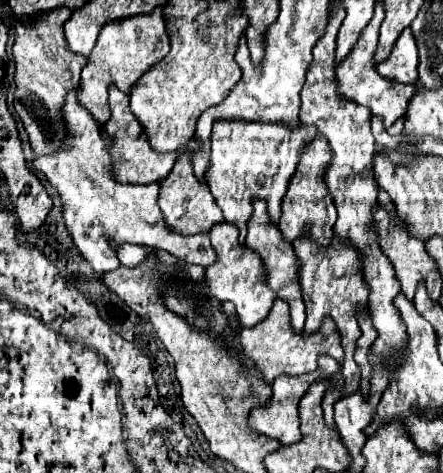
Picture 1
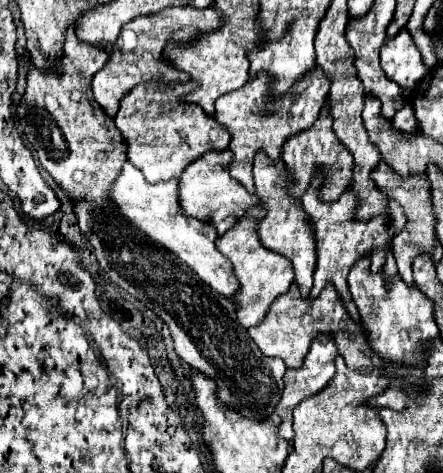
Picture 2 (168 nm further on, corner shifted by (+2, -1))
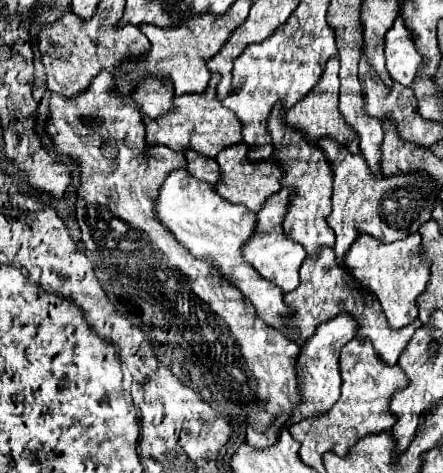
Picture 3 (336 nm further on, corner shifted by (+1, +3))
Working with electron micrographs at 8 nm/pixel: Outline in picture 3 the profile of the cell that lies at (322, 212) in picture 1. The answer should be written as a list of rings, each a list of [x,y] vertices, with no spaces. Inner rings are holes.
[[[335,56],[325,66],[325,72],[321,74],[319,84],[305,96],[305,100],[297,102],[293,108],[287,110],[285,120],[291,128],[305,132],[309,142],[317,142],[319,138],[329,136],[329,138],[337,140],[339,144],[343,144],[349,152],[355,154],[355,152],[359,152],[359,136],[357,136],[357,132],[353,132],[349,128],[349,124],[345,124],[345,118],[341,118],[341,112],[339,112],[339,76],[337,74],[339,74],[339,58]]]

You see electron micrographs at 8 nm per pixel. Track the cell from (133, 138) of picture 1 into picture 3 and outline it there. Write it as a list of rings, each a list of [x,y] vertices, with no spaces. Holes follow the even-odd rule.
[[[183,94],[183,96],[177,96],[173,102],[175,102],[177,110],[167,112],[165,116],[161,116],[157,120],[143,116],[149,146],[163,144],[171,150],[183,152],[191,144],[191,146],[195,146],[197,152],[215,158],[223,148],[243,142],[241,140],[241,122],[237,120],[235,112],[225,108],[217,98],[211,100],[205,94]]]

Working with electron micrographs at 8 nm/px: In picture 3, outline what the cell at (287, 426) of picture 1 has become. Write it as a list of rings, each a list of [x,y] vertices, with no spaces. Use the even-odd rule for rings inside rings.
[[[341,312],[339,316],[335,316],[333,320],[321,324],[317,328],[317,332],[309,338],[309,346],[305,342],[299,362],[297,362],[299,388],[301,388],[303,402],[295,408],[291,422],[299,422],[301,418],[311,418],[313,414],[319,414],[319,412],[329,412],[329,408],[333,408],[333,404],[339,400],[339,396],[341,396],[339,354],[341,354],[341,348],[349,340],[355,338],[355,334],[357,334],[357,322],[353,320],[353,316],[345,316],[345,312]]]

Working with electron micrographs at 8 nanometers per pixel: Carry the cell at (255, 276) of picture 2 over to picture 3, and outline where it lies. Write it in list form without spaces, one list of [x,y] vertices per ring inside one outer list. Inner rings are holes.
[[[281,188],[275,196],[271,196],[265,206],[259,210],[257,230],[251,236],[251,240],[243,248],[243,258],[269,282],[277,284],[283,292],[291,292],[299,286],[299,268],[307,256],[305,248],[297,244],[295,240],[285,238],[285,232],[281,232],[281,222],[285,218],[285,208],[289,208],[289,188]]]

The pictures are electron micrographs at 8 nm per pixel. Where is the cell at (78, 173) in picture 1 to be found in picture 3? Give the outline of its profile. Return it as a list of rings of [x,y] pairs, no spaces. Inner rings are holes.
[[[175,170],[165,178],[165,184],[159,190],[155,210],[157,210],[157,218],[171,230],[177,242],[185,246],[195,258],[215,260],[221,274],[253,302],[257,314],[267,326],[277,328],[285,336],[287,332],[291,332],[285,324],[285,316],[289,316],[289,306],[283,302],[281,288],[261,278],[259,272],[241,256],[241,248],[247,244],[257,222],[255,212],[249,212],[243,204],[233,204],[221,198],[211,184],[197,180],[185,170]]]

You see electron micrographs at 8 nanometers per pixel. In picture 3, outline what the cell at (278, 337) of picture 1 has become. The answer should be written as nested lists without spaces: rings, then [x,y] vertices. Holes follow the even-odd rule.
[[[323,248],[321,252],[317,252],[317,256],[305,258],[301,266],[301,284],[297,290],[285,294],[285,302],[295,310],[295,314],[291,314],[287,324],[301,334],[297,342],[299,346],[303,346],[305,340],[315,334],[319,324],[329,322],[345,308],[345,312],[351,312],[359,322],[357,336],[371,338],[373,348],[377,350],[381,360],[391,366],[397,364],[397,358],[409,344],[413,332],[421,326],[421,322],[415,320],[413,324],[409,324],[409,328],[401,328],[401,332],[393,332],[385,320],[385,314],[381,312],[381,304],[377,304],[377,296],[373,296],[373,292],[365,292],[365,288],[361,292],[359,284],[352,277],[347,265],[344,262],[337,262],[337,258],[333,256],[333,248]]]

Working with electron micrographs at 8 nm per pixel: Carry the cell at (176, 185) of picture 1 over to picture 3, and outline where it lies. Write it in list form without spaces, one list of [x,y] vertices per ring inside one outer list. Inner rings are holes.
[[[245,144],[229,146],[219,152],[217,162],[221,168],[221,182],[217,184],[217,192],[225,198],[231,200],[233,204],[245,204],[249,210],[259,212],[261,206],[269,196],[273,196],[277,190],[281,190],[281,168],[277,168],[277,160],[261,160],[257,164],[249,164],[247,156],[249,148]]]

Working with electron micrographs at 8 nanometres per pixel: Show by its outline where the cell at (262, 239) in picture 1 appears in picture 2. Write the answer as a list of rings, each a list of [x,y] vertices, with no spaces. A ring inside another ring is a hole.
[[[256,154],[254,158],[254,186],[256,196],[260,196],[260,204],[266,210],[266,216],[258,220],[256,232],[260,236],[260,242],[264,248],[288,258],[294,268],[294,282],[298,284],[298,290],[302,298],[308,298],[312,288],[312,272],[316,266],[316,244],[312,236],[312,228],[308,228],[308,220],[304,216],[304,210],[300,204],[292,200],[288,194],[288,180],[286,180],[286,166],[282,160],[272,162],[264,154]]]

